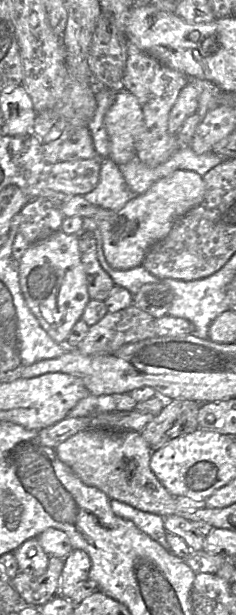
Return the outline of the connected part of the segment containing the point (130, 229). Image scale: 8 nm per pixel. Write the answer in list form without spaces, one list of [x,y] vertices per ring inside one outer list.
[[[176,170],[155,182],[145,193],[131,199],[119,211],[112,211],[88,202],[83,196],[72,196],[61,202],[64,217],[91,217],[100,229],[103,250],[108,263],[116,270],[129,270],[142,265],[148,250],[165,238],[174,223],[198,206],[205,197],[202,176],[188,170]]]

